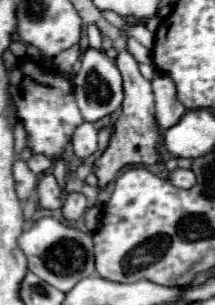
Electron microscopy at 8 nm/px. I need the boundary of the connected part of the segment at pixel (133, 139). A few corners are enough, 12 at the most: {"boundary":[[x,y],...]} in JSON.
{"boundary":[[122,50],[122,112],[94,160],[98,188],[124,166],[160,162],[156,102]]}

